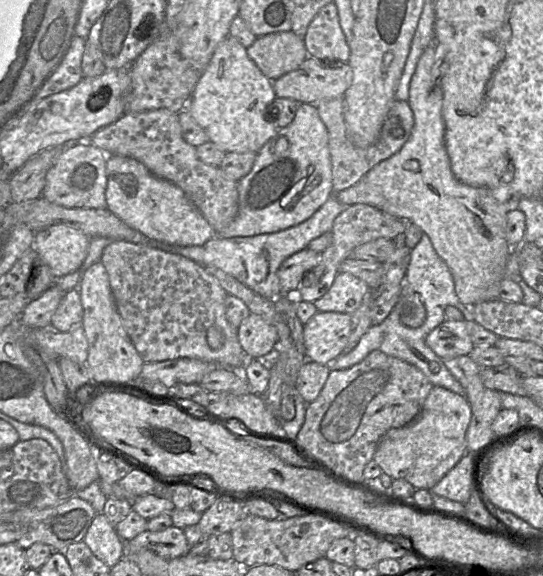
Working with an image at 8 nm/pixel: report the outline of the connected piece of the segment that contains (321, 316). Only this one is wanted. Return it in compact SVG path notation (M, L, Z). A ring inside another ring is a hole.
M317 312L303 324L307 360L327 364L344 350L351 329L351 314Z

